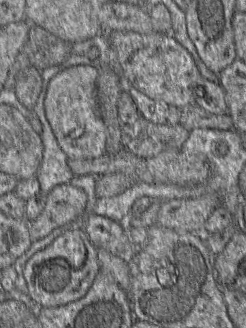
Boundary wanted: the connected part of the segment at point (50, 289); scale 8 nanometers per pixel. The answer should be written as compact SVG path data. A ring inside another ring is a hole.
M73 226L65 233L57 237L46 248L36 252L23 269L23 275L27 283L27 293L37 307L58 307L74 302L84 297L92 286L100 271L97 247L91 242L86 232L80 226Z

